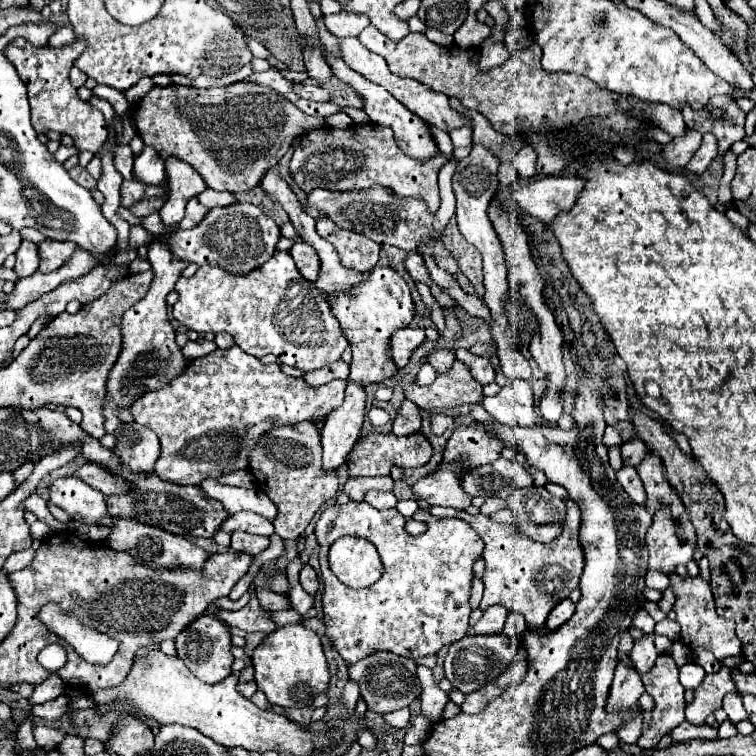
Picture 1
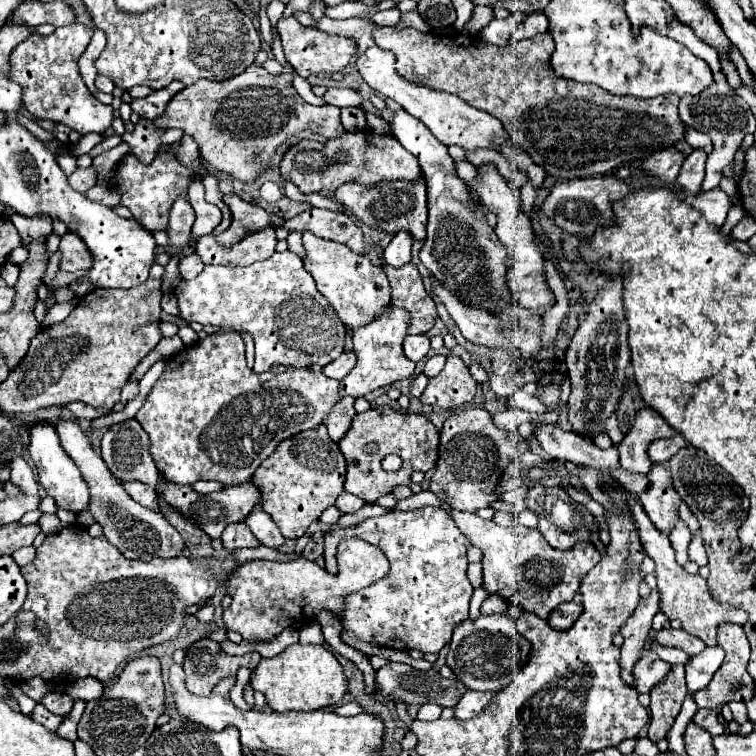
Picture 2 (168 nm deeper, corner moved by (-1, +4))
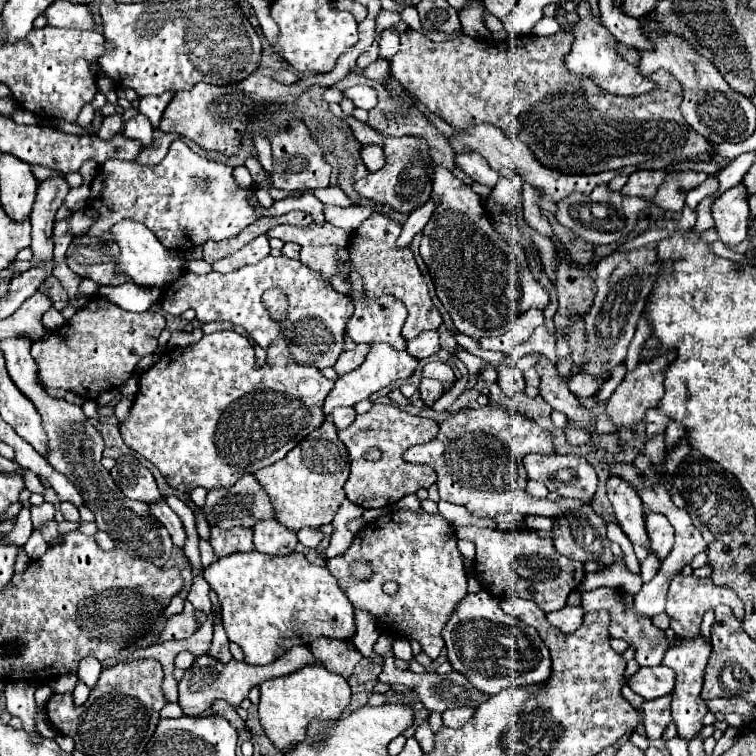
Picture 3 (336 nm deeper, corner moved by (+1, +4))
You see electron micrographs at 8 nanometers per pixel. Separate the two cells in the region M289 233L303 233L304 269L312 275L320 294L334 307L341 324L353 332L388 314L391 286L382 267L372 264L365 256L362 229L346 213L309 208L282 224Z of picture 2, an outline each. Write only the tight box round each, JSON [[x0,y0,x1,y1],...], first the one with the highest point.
[[282,208,365,253],[303,232,391,332]]

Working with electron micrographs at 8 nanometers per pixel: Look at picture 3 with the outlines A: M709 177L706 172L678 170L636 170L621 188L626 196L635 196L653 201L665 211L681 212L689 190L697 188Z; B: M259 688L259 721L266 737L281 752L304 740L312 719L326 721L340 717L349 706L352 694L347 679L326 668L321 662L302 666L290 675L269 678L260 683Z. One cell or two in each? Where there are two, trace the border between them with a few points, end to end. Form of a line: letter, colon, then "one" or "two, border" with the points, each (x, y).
A: two, border (669, 173), (657, 188), (653, 200)
B: one

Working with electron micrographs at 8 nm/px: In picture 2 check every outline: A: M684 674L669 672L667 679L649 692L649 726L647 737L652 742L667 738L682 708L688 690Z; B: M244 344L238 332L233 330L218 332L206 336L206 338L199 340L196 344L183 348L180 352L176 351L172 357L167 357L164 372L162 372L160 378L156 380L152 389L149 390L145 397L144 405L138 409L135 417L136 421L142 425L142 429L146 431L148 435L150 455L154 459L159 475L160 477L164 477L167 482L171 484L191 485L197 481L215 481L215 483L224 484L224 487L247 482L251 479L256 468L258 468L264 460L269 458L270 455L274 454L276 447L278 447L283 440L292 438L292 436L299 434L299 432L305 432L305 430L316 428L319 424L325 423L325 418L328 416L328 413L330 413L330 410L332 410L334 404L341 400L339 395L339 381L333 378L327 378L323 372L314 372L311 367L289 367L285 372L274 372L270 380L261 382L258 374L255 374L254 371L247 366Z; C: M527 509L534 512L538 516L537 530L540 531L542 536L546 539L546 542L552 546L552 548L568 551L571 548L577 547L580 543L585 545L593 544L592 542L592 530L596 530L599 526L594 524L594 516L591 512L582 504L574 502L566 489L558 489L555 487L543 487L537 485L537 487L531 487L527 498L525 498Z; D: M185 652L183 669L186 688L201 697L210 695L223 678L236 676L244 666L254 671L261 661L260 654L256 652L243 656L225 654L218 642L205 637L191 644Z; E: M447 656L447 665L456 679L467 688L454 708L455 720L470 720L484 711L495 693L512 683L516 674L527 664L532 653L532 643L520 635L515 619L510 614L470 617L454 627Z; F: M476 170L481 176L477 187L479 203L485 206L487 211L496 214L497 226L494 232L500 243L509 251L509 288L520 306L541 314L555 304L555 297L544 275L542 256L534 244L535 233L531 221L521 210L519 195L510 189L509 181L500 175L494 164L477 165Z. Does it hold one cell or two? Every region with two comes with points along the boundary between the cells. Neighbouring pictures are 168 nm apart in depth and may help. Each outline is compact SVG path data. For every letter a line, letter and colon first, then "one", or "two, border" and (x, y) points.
A: one
B: one
C: one
D: one
E: two, border (467, 689), (481, 690), (495, 692)
F: one

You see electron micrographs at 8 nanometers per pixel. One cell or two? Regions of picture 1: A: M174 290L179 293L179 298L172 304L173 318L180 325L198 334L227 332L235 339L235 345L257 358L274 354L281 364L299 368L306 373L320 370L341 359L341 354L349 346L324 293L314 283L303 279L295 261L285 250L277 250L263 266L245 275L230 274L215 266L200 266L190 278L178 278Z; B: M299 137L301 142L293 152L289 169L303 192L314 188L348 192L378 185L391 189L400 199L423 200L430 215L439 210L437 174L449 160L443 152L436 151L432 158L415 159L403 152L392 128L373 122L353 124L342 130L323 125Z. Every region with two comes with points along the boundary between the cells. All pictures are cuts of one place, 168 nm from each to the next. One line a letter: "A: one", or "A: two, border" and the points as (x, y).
A: one
B: one

